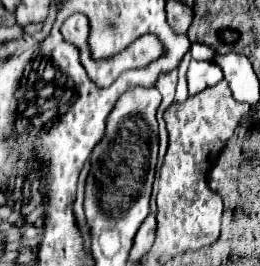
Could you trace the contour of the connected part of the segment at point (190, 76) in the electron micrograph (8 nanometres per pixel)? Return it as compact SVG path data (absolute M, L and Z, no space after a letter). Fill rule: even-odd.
M193 59L187 71L187 81L189 81L189 95L195 95L223 81L223 71L219 69L219 65L215 65L215 61L195 61Z

